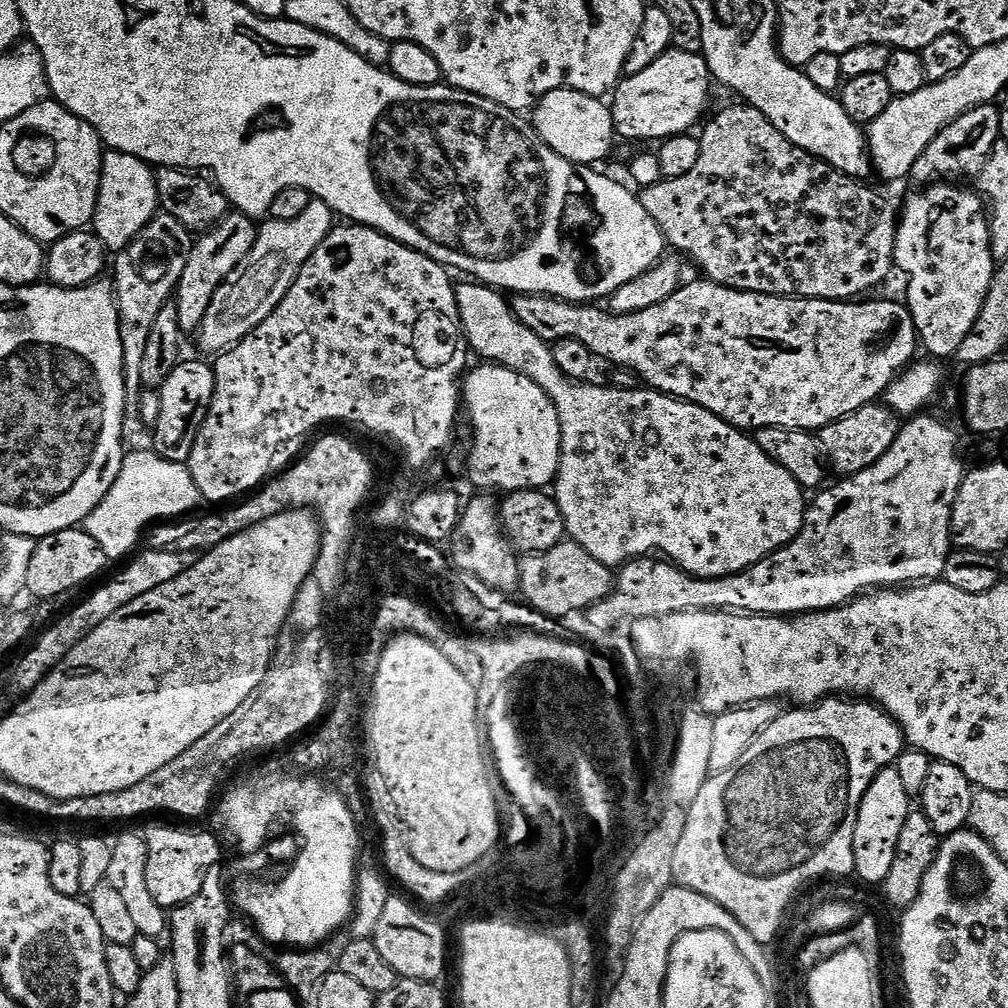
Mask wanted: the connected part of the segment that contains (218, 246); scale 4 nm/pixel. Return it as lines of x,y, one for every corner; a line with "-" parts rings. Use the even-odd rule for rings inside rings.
232,210
193,243
186,270
182,270
180,285
174,293
181,333
195,333
199,329
200,323
206,318
206,312
210,310
210,304
214,302
218,286
222,286
224,279
250,254
257,231
258,224
253,217
247,216
245,212

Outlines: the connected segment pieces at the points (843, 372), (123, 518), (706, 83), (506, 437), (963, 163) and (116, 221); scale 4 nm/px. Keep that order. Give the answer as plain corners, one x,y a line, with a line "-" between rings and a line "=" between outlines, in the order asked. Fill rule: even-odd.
699,278
693,284
681,283
680,288
661,304
650,306
650,310
638,310
634,314
618,314
608,311
607,307
595,303
575,304
573,300
559,300
556,296
543,294
516,294
510,303
516,316
526,326
530,326
547,344
557,344
559,340
578,340
592,352
597,361
609,360
620,370
635,374
647,387
665,392
667,396
675,396
677,400
688,400
692,404
710,410
720,416
726,423
741,430
759,430
766,426
782,426
783,428
801,428
804,432
815,433
817,430
832,424
838,418
846,418
846,414
854,414
867,404
875,404
887,393
900,373
917,359
916,348
921,347
920,335
916,332
914,318
910,314
907,303
896,300
868,300
863,302
845,302
843,300
806,300
790,296
767,296
757,292
740,292
737,288
727,288
716,284
713,280
=
129,451
114,486
110,486
106,498
102,498
99,506
88,515
86,530
99,541
109,561
123,561
139,542
140,531
147,524
164,520
167,516
180,516
190,511
196,503
201,503
200,490
187,463
169,460
159,451
156,452
=
672,48
666,54
662,54
658,62
646,66
642,74
621,79
610,100
617,137
621,141
624,139
663,142
671,136
691,133
692,127
705,119
704,111
708,108
708,95
711,94
712,88
714,89
712,71
709,70
703,55
=
484,362
479,366
481,368
474,369
475,367
473,367
462,380
462,404
466,409
466,416
468,412
469,422
472,423
472,453
467,453
466,456
466,473
468,472
469,478
480,487
477,489
495,490
497,493
501,492
500,494
517,492
523,488
547,489
555,481
556,472
560,469
560,419
554,402
544,393
542,386
538,386
533,380
526,378
520,372
515,372
495,362
=
995,103
980,105
962,114
938,133
914,164
910,180
916,183
916,186
931,186
956,178
952,176
979,177
990,154
1001,140
999,107
=
105,151
104,164
100,167
100,193
96,199
96,215
94,217
95,231
103,235
105,244
109,246
131,244
143,232
152,217
157,215
161,204
160,189
156,187
156,172
149,165
139,160
137,156
131,156
125,152

